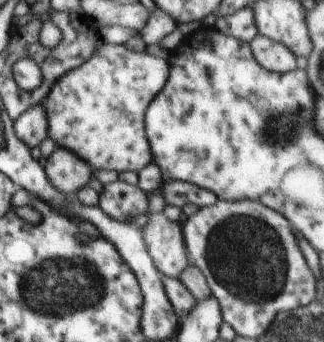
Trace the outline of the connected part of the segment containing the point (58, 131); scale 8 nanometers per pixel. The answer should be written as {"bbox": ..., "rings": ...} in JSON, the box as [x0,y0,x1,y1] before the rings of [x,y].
{"bbox":[42,43,169,173],"rings":[[[104,43],[99,45],[92,57],[60,77],[42,101],[48,119],[48,137],[55,147],[75,153],[96,170],[110,170],[116,173],[139,172],[152,162],[152,152],[146,135],[144,111],[166,85],[169,63],[162,57],[147,52],[135,52],[125,45]]]}

